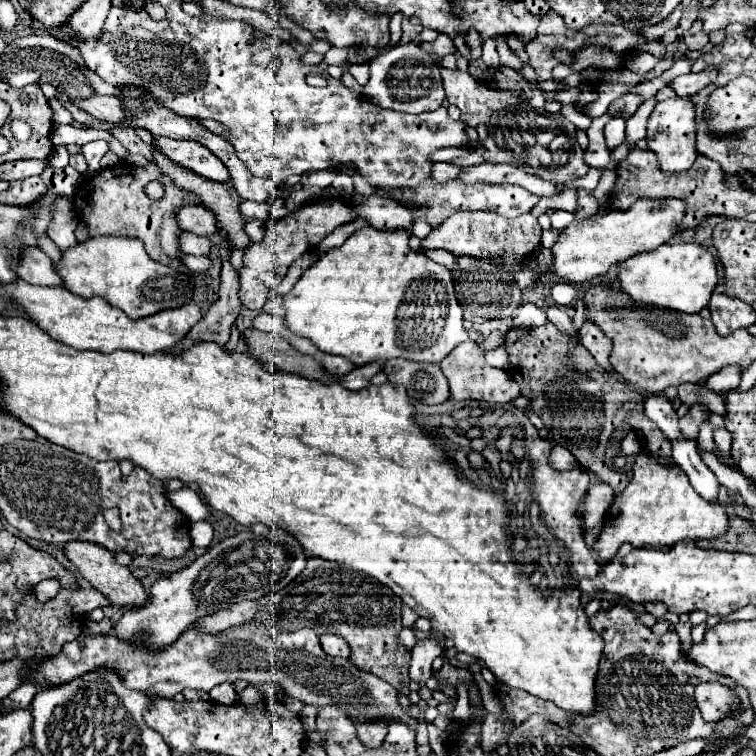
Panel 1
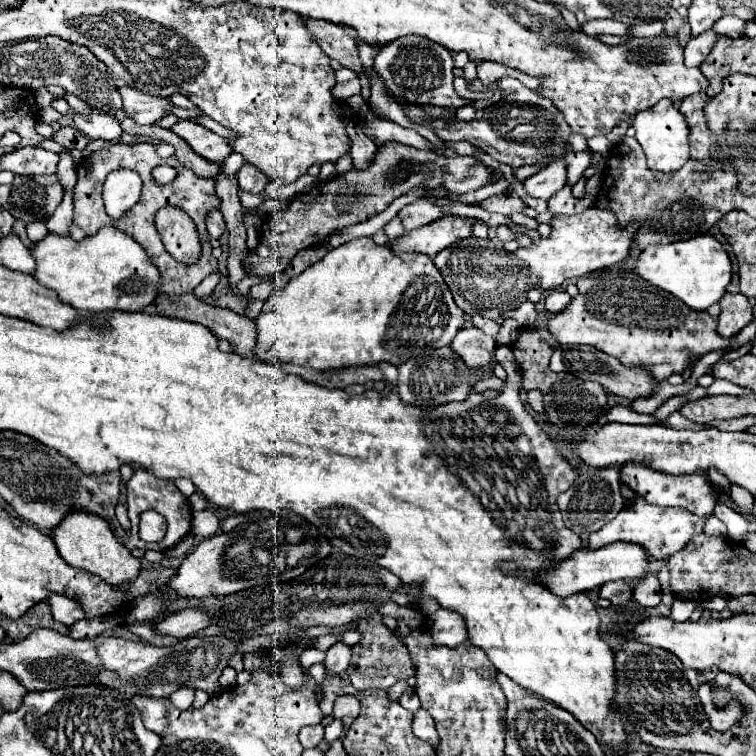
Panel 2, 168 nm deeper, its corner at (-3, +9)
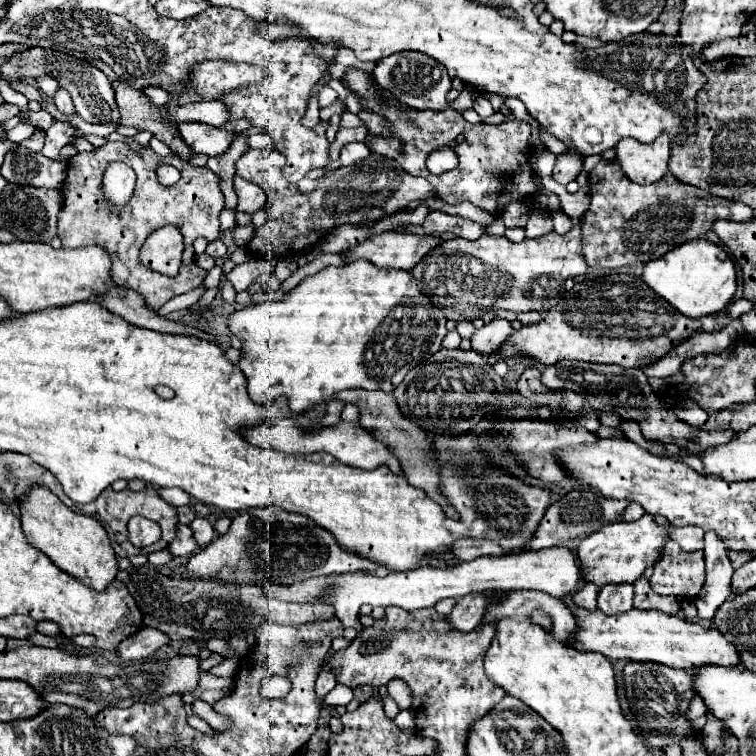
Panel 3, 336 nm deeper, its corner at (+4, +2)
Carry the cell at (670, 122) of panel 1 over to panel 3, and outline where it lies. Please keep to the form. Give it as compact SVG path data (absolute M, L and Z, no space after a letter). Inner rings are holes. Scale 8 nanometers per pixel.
M662 132L654 142L642 144L634 138L620 140L616 146L616 158L622 170L636 184L652 184L662 180L668 172L670 160L670 136Z

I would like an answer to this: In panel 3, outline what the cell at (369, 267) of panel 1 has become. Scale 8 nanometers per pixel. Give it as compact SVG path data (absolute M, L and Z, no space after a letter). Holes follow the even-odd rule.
M368 260L328 266L318 274L306 276L280 302L250 304L234 312L228 326L242 340L238 366L248 378L250 398L258 404L274 404L278 396L286 396L292 412L304 412L346 388L394 390L410 368L442 348L442 338L448 332L446 316L420 292L418 280L410 270L380 270Z

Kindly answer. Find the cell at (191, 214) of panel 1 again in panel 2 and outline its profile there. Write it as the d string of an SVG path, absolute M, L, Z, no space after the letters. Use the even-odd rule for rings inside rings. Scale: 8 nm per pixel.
M211 211L207 215L207 231L211 239L221 239L221 235L225 233L225 221L219 211Z

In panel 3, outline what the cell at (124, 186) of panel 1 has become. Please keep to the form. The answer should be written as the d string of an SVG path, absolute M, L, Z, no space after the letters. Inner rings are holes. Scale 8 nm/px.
M108 142L100 148L94 148L92 152L76 154L70 158L68 176L62 186L62 192L64 192L64 206L58 214L58 236L64 242L64 248L80 248L80 246L92 246L92 244L106 248L110 252L110 256L118 258L118 262L120 262L118 268L112 268L112 280L122 288L132 288L132 290L140 292L146 298L146 304L150 308L158 310L174 296L186 294L204 282L206 270L202 270L196 264L192 242L200 236L204 236L206 240L218 238L218 234L220 234L218 214L224 208L218 178L214 176L214 172L210 172L210 168L196 168L188 162L178 160L176 156L158 156L150 146L142 146L142 152L138 154L126 142ZM110 162L124 162L138 176L134 196L124 206L124 214L110 212L104 202L102 190L100 190L102 174ZM160 162L176 166L182 174L182 178L172 188L158 184L156 166ZM164 224L176 224L180 228L182 236L186 238L184 260L188 260L188 264L182 266L182 270L176 278L154 272L140 262L142 242L146 240L146 236L152 230L156 230Z

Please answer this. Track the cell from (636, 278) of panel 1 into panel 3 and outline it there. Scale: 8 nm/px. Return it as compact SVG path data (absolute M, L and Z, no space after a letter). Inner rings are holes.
M690 240L644 266L642 280L688 318L720 312L736 292L736 270L730 256L708 240Z

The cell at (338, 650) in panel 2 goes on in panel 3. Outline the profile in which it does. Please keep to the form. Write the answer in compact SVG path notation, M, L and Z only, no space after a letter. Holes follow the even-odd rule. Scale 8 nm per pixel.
M322 668L318 674L318 680L316 680L316 694L320 698L324 698L334 686L336 686L336 676L328 668Z

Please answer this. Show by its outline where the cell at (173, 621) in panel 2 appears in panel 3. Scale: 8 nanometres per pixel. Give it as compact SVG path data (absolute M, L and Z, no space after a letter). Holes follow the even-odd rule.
M142 628L130 638L122 640L122 644L118 644L116 650L118 656L122 656L124 660L140 660L154 654L158 648L162 648L168 642L170 638L166 636L166 632L160 632L156 628Z

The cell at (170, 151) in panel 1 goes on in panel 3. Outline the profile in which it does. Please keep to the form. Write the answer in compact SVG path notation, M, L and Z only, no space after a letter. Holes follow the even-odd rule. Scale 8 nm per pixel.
M178 124L178 130L194 154L204 154L210 158L222 156L234 140L234 134L206 124Z

